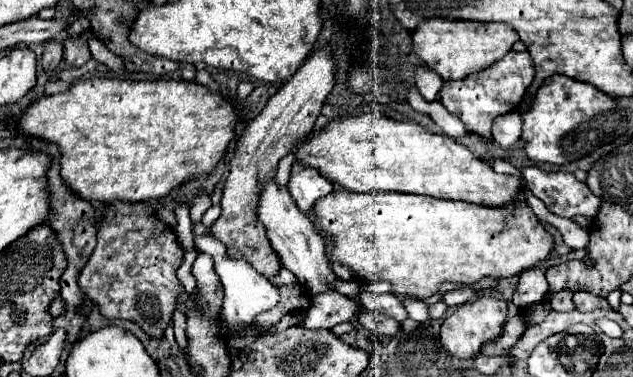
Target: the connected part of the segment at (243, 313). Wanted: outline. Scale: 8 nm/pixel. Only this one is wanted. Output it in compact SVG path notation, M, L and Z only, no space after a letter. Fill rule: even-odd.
M199 222L199 224L193 224L193 234L195 234L195 246L209 254L213 258L213 266L215 266L215 272L219 274L219 280L221 280L221 286L223 286L223 322L227 322L227 326L231 326L231 334L235 334L235 330L243 330L243 326L249 326L253 322L253 318L269 308L273 308L277 302L279 302L279 292L277 288L263 276L259 274L247 260L243 258L229 258L227 256L227 248L215 240L213 236L205 236L205 226Z

